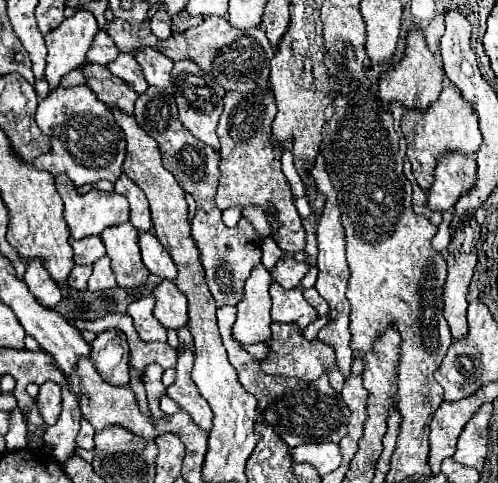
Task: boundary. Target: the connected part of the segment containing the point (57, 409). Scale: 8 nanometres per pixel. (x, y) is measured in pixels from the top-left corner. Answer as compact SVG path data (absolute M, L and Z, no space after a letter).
M45 381L35 401L45 425L53 425L61 413L61 387L53 381Z

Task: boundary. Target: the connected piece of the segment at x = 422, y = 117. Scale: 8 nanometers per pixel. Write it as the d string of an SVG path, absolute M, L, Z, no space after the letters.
M455 85L441 91L435 105L431 105L425 113L419 111L407 111L401 121L403 133L407 140L407 157L412 166L412 173L423 191L429 191L433 185L434 169L437 159L443 153L477 153L482 143L482 134L477 125L475 113L471 113L471 107L461 99L459 89Z

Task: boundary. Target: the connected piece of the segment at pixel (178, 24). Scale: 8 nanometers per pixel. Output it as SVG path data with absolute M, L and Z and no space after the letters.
M181 13L181 17L175 17L175 21L173 21L173 33L183 33L185 29L189 29L189 27L195 27L195 25L199 25L203 21L203 17L193 17L193 15L189 15L189 13Z

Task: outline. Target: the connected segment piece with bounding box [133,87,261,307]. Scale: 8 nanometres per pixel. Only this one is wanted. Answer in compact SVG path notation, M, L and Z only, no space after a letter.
M147 87L147 91L135 103L137 123L159 143L163 165L175 175L183 191L191 193L197 203L197 213L191 221L193 239L201 251L201 263L205 269L205 281L217 307L237 305L243 299L243 283L249 273L261 263L261 237L255 227L243 219L233 229L227 229L221 221L221 209L215 205L215 191L219 183L219 151L205 145L189 133L179 121L175 97L165 89Z

